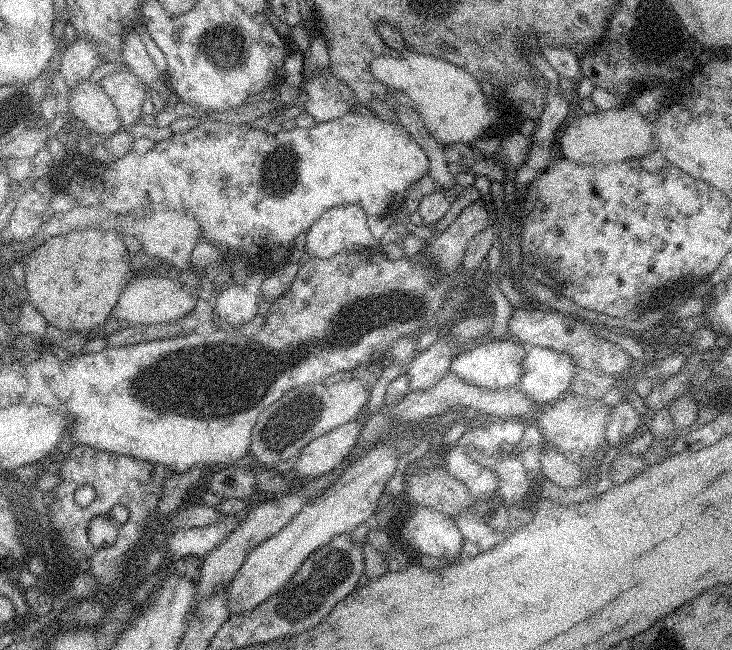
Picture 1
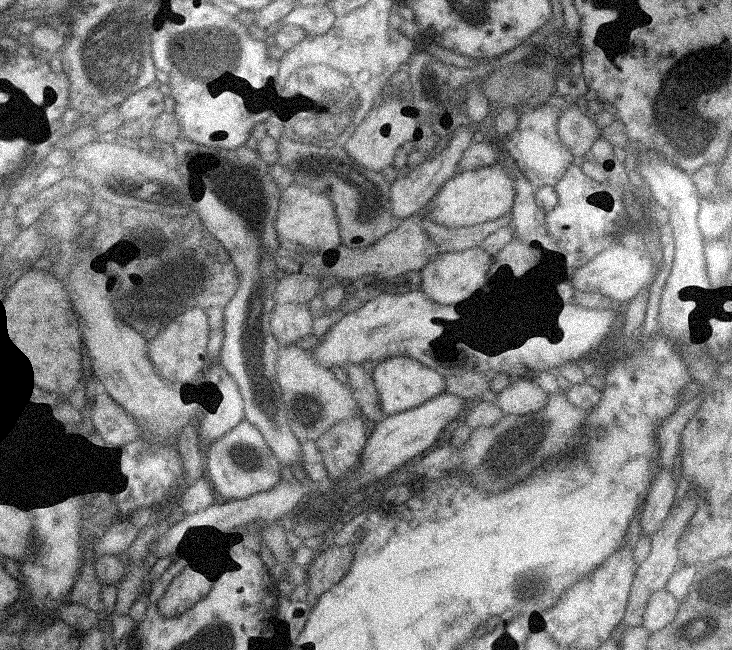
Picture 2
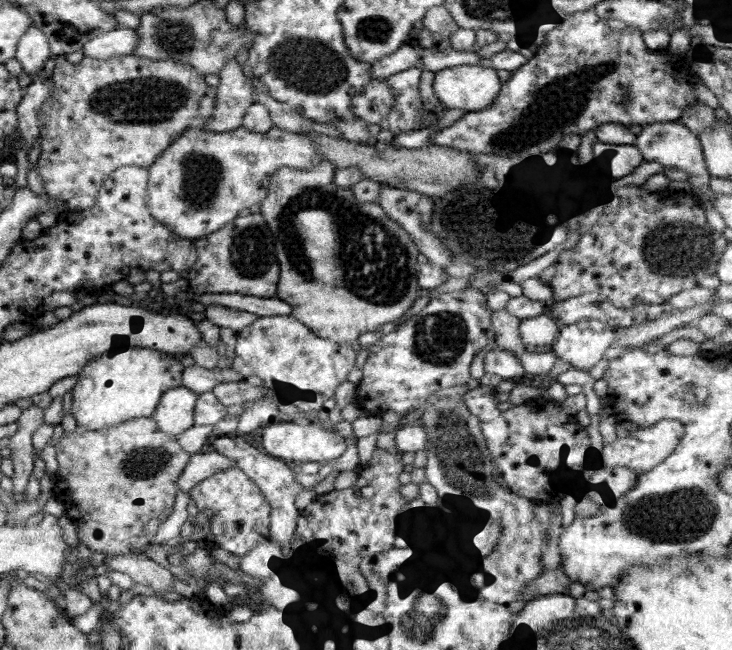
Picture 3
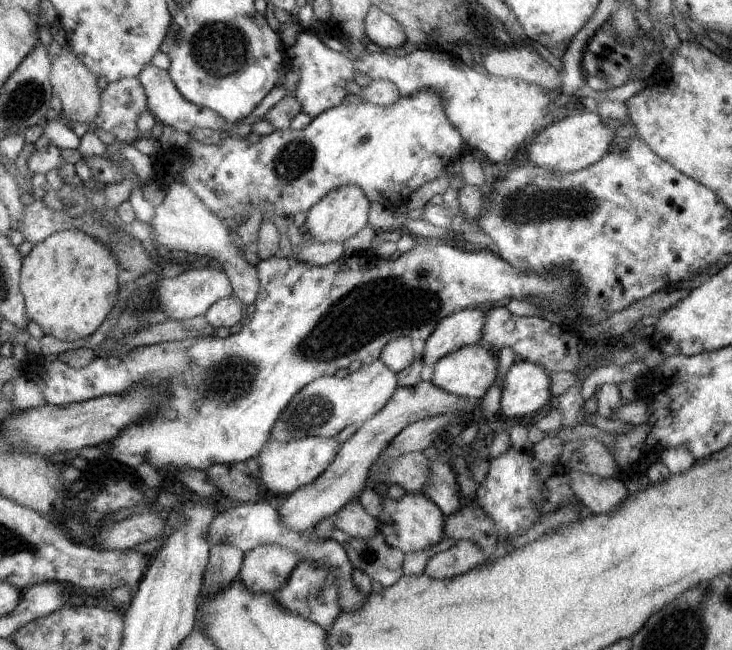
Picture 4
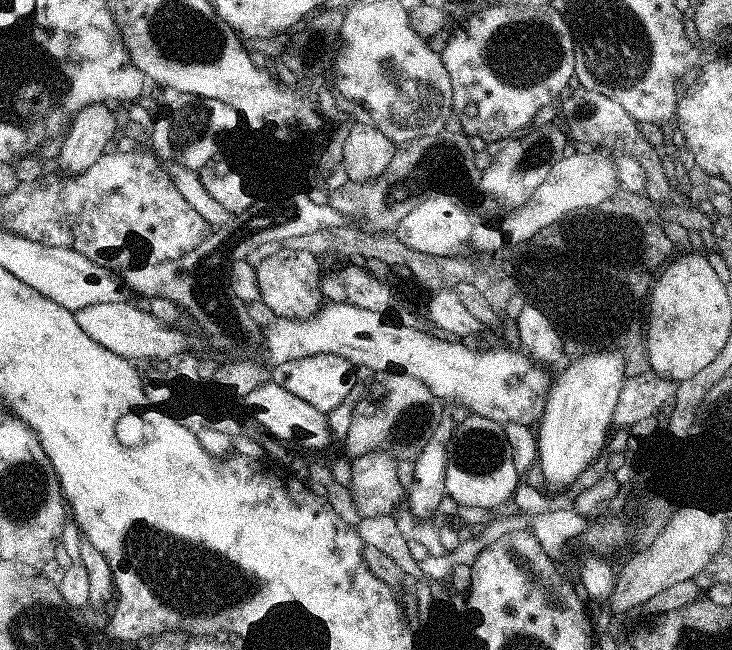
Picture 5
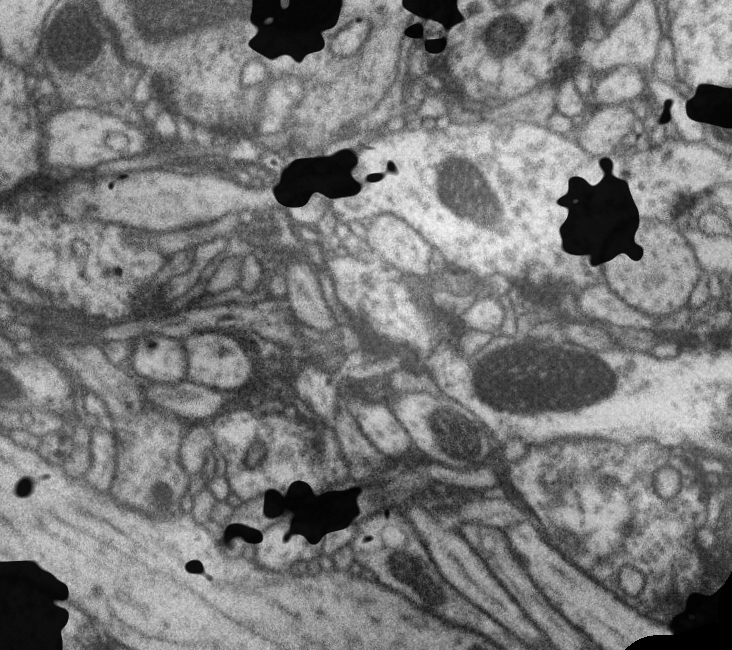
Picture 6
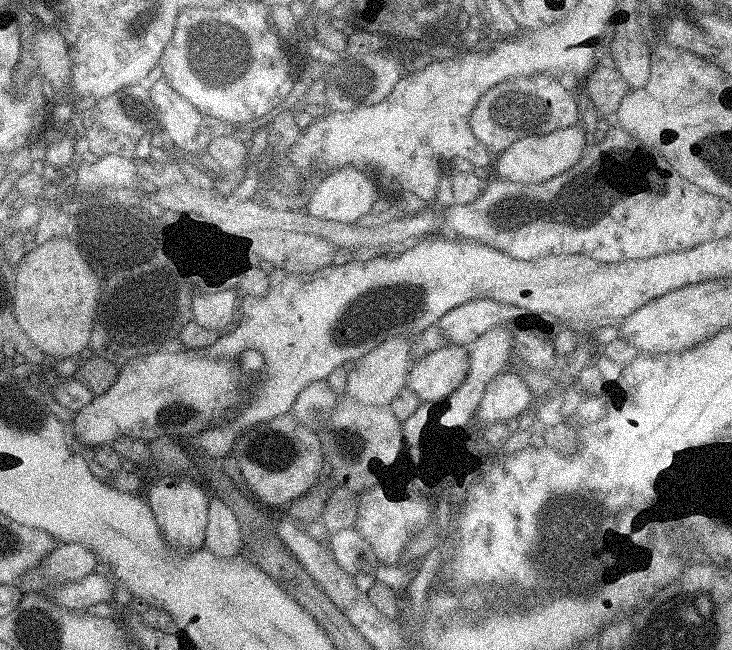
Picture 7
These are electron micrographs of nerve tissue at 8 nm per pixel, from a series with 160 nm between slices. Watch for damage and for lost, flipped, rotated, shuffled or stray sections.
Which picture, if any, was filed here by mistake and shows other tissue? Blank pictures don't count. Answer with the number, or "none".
3

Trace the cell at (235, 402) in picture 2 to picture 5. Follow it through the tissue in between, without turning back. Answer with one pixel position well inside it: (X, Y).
(521, 439)

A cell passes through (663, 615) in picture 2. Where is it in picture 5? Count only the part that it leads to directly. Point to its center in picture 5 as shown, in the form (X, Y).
(74, 589)

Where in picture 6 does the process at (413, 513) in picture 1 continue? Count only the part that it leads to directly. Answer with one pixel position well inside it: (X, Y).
(277, 549)

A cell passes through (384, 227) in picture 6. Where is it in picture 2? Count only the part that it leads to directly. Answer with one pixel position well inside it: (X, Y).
(373, 146)

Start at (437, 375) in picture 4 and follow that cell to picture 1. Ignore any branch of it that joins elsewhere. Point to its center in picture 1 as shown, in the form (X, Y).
(498, 365)

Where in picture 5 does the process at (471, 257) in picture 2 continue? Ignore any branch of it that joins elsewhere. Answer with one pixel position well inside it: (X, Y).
(287, 282)

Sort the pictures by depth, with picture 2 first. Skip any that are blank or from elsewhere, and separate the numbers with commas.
2, 5, 7, 4, 1, 6

